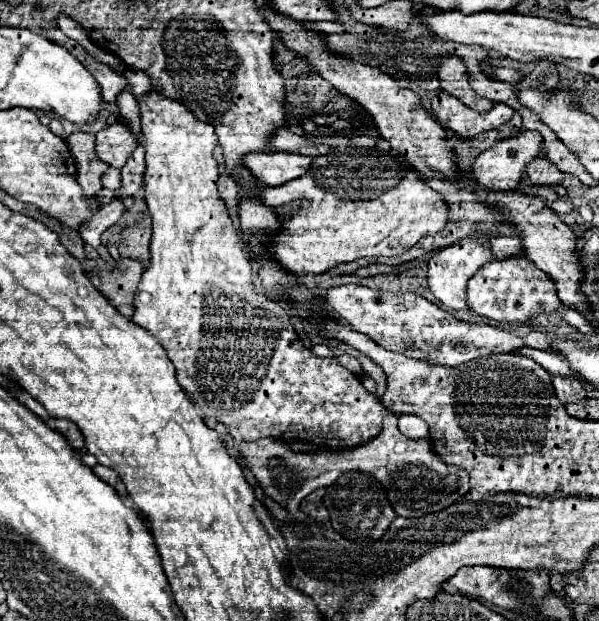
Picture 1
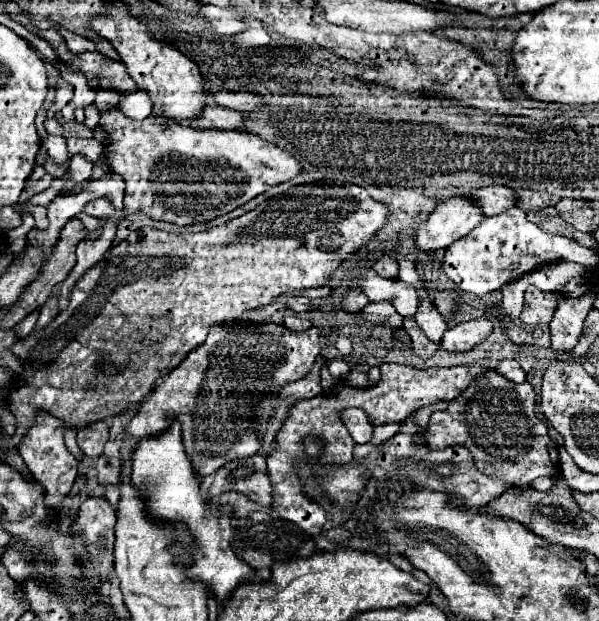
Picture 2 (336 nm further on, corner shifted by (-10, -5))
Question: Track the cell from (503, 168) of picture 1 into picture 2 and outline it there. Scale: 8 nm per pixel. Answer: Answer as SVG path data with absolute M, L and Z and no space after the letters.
M453 195L441 201L431 217L417 229L415 243L421 251L447 249L453 241L471 233L485 219L481 205L469 195Z

